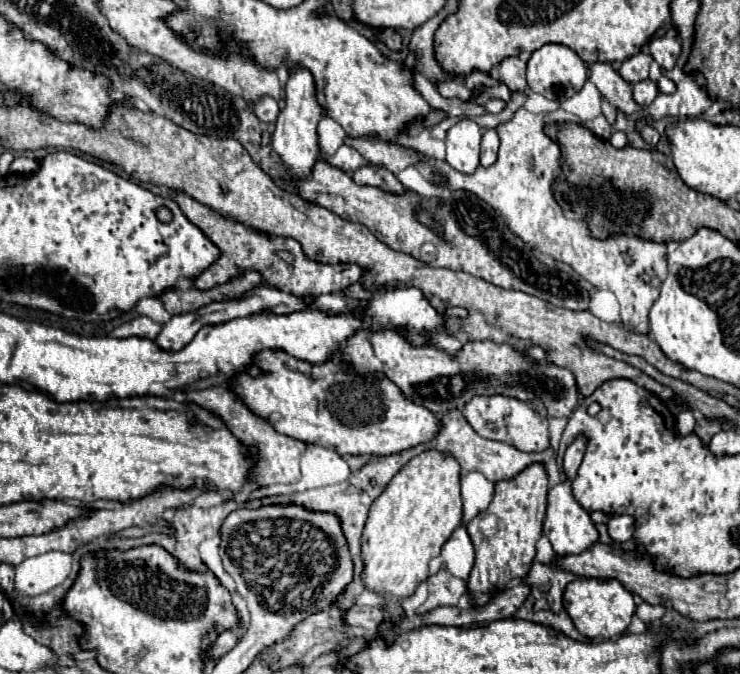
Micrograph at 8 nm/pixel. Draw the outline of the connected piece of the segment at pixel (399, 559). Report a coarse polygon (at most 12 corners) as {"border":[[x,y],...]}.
{"border":[[429,449],[373,501],[363,583],[399,601],[463,523],[459,463]]}

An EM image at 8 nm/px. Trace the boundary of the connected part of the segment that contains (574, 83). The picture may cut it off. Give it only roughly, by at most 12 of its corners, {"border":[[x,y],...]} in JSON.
{"border":[[563,45],[527,61],[531,91],[567,101],[587,81],[587,65]]}

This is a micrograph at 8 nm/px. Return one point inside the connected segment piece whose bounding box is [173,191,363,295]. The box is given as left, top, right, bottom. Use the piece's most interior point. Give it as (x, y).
(242, 249)

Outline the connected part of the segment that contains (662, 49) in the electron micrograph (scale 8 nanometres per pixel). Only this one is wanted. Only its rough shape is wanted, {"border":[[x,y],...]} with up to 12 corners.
{"border":[[675,37],[649,43],[649,53],[663,69],[671,69],[681,53]]}

